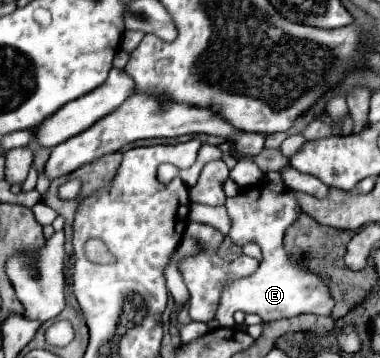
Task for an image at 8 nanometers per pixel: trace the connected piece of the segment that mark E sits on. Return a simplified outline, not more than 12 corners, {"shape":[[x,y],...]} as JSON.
{"shape":[[250,187],[226,199],[238,246],[262,263],[228,279],[216,319],[330,315],[326,285],[290,263],[284,231],[298,219],[290,191]]}

